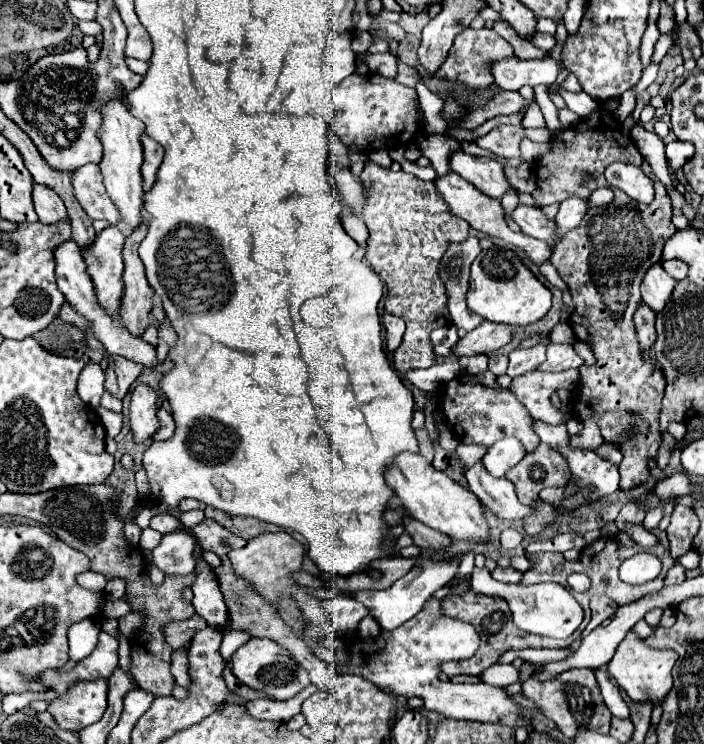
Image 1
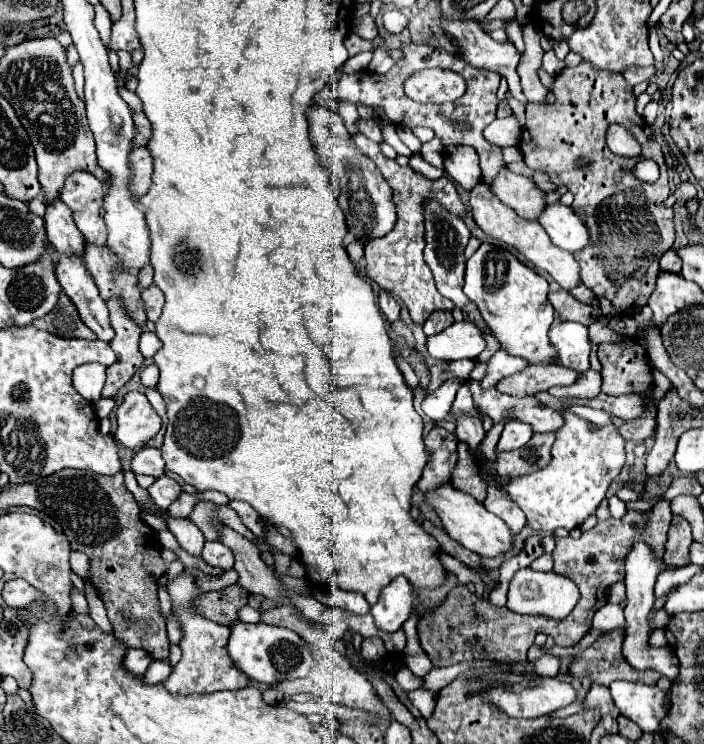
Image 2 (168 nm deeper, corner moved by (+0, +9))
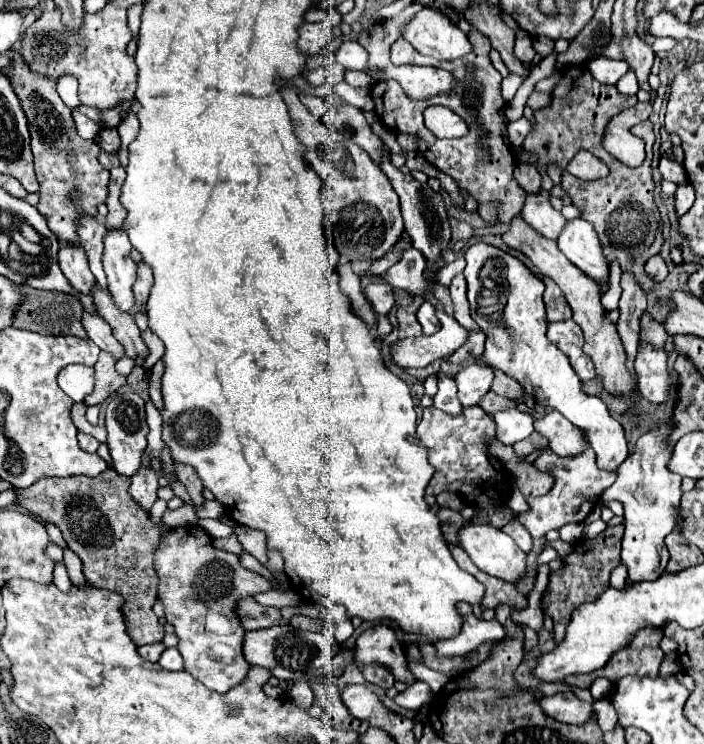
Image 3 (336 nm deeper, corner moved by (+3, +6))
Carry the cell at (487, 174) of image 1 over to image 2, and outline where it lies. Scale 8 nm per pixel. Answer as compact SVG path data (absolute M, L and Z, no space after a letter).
M506 167L500 169L500 175L496 175L490 189L524 219L536 219L546 205L542 199L544 193L532 183L532 179L516 175Z

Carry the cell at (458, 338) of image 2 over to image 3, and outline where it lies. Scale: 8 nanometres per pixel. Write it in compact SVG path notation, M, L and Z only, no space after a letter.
M439 312L443 328L433 336L403 338L391 344L391 358L401 368L425 368L435 360L453 354L467 340L467 330L445 312Z

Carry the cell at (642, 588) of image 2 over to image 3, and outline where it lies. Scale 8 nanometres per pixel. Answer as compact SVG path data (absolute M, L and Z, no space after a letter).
M655 422L655 428L643 434L627 460L619 466L619 474L615 484L611 484L601 498L619 500L625 508L625 536L621 548L621 560L629 570L631 582L643 582L659 578L665 572L669 562L669 552L665 546L665 536L677 526L677 508L681 502L681 476L667 470L667 462L671 458L669 432L673 422Z

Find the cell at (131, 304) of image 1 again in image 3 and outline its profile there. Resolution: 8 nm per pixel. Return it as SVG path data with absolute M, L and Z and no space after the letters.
M107 352L99 354L99 360L93 366L93 370L95 370L95 388L89 396L85 396L85 400L83 400L85 406L101 404L111 392L119 390L125 384L125 378L119 376L115 370L115 360Z

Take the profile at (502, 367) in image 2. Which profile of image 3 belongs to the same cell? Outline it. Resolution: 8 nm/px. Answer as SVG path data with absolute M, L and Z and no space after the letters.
M467 364L457 372L457 388L459 388L459 402L463 406L479 404L483 394L489 390L493 380L493 372L479 364Z

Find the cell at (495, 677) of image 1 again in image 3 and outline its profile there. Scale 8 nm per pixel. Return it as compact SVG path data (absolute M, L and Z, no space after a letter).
M415 682L413 686L409 686L405 692L397 694L393 700L397 706L401 708L409 708L409 710L421 710L425 706L425 702L433 696L433 692L429 690L429 686L425 682Z

